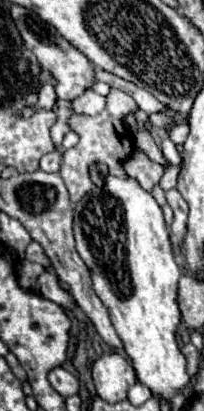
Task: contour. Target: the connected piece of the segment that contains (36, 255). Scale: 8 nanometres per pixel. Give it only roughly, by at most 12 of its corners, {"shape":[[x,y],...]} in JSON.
{"shape":[[36,241],[28,245],[26,259],[40,263],[50,265],[42,247]]}

